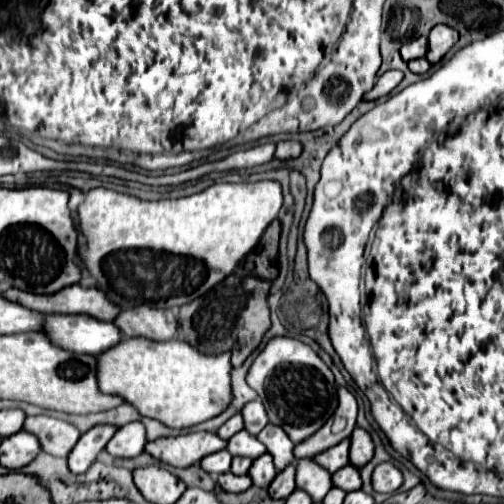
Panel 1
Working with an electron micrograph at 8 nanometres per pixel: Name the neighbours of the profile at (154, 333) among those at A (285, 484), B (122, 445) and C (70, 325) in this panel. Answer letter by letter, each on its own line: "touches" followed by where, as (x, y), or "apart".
A: apart
B: apart
C: touches (118, 329)

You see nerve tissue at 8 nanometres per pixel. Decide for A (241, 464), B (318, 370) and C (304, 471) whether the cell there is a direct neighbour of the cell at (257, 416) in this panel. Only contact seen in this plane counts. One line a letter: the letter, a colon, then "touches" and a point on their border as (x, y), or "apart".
A: apart
B: touches (264, 409)
C: apart

